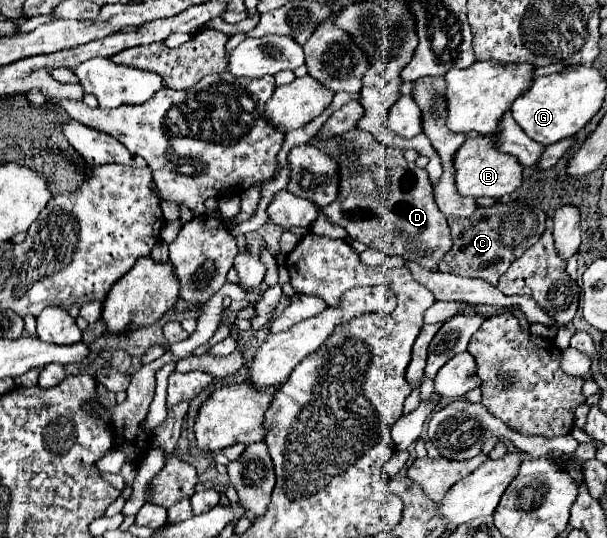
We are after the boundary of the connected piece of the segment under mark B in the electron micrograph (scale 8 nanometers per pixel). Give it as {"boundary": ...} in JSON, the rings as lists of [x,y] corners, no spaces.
{"boundary":[[[480,135],[476,139],[466,139],[466,143],[458,149],[458,155],[454,159],[456,163],[456,187],[458,193],[464,197],[494,197],[500,199],[502,195],[514,193],[524,177],[522,177],[522,165],[514,155],[498,151],[494,145],[492,135]]]}

